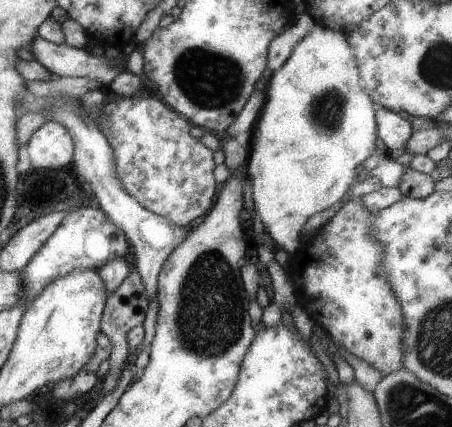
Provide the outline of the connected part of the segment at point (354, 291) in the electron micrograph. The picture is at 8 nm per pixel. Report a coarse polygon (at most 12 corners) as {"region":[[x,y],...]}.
{"region":[[356,197],[287,254],[297,304],[384,377],[400,304]]}

